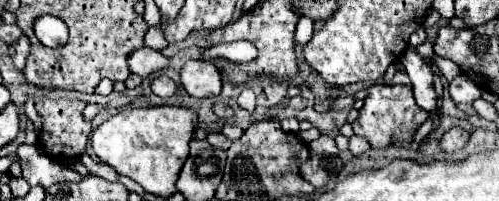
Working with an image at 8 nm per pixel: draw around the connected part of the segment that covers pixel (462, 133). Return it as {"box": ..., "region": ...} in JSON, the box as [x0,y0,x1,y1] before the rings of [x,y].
{"box":[441,127,469,153],"region":[[[453,127],[451,131],[447,131],[441,139],[441,149],[447,151],[447,153],[453,153],[453,151],[459,151],[467,145],[469,141],[469,133],[461,127]]]}

